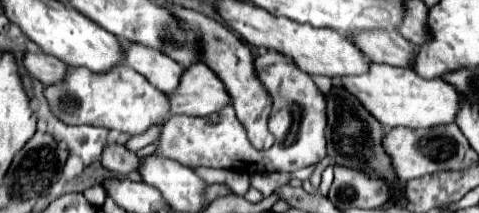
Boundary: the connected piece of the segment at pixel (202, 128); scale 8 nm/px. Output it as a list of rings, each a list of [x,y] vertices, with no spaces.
[[[265,51],[255,57],[255,73],[269,95],[273,95],[273,113],[269,117],[269,129],[275,137],[271,149],[253,149],[246,138],[246,132],[235,117],[233,105],[207,117],[193,115],[173,115],[161,133],[161,143],[157,155],[175,159],[187,167],[205,165],[215,169],[235,169],[245,173],[273,173],[273,171],[297,171],[301,167],[313,165],[327,155],[325,147],[325,97],[309,77],[309,73],[299,71],[289,57],[277,51]]]

